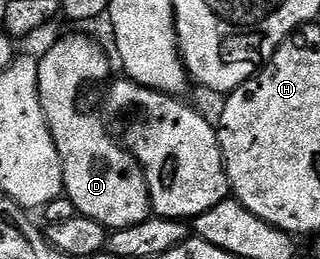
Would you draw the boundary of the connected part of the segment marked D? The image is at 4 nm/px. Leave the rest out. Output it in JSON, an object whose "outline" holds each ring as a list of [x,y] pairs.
{"outline":[[[67,35],[64,39],[57,40],[44,55],[40,54],[38,60],[39,100],[61,161],[65,197],[73,201],[78,214],[97,221],[102,227],[107,228],[108,232],[129,229],[133,225],[141,225],[141,221],[152,218],[151,194],[147,188],[147,178],[143,176],[143,168],[130,151],[120,146],[108,124],[98,114],[82,115],[79,112],[79,94],[82,93],[83,87],[101,82],[111,71],[106,53],[93,40],[86,39],[83,35]]]}

